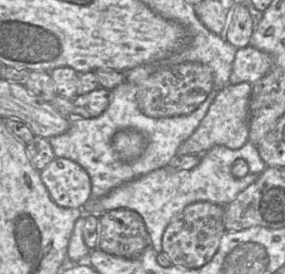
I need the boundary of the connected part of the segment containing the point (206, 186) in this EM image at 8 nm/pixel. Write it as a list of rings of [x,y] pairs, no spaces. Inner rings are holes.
[[[250,141],[235,150],[225,146],[214,146],[200,156],[200,162],[191,170],[175,171],[164,167],[152,171],[115,188],[101,198],[90,199],[82,207],[82,211],[96,216],[116,209],[135,211],[143,219],[149,236],[149,245],[159,254],[162,252],[162,236],[166,227],[186,206],[196,202],[209,202],[225,207],[248,185],[255,182],[266,167],[257,145]],[[239,158],[244,159],[249,167],[249,173],[242,178],[236,178],[231,173],[233,163]]]

